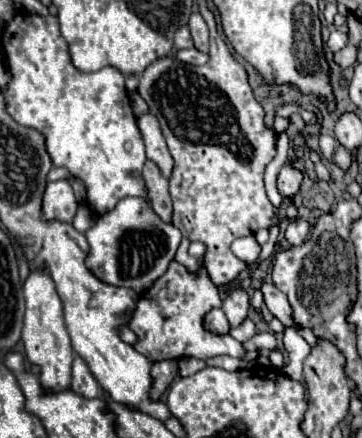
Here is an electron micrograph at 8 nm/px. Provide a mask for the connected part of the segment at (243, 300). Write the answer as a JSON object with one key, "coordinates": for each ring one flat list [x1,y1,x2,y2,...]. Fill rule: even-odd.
{"coordinates":[[239,284,235,288,231,288,231,292,227,294,227,298,221,304,221,308,223,308,223,312,225,312,225,316,227,316,231,326,233,324,241,324,241,320,247,316,249,306,251,306,249,304,249,294]]}

